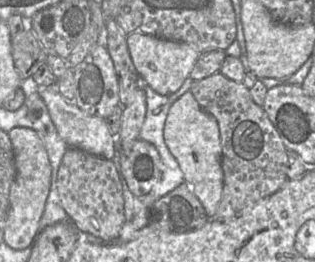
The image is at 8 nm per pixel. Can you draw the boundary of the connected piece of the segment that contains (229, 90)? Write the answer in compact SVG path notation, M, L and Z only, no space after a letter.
M218 72L204 79L195 80L189 92L193 94L200 107L216 119L219 126L224 185L221 200L215 215L211 219L226 221L239 216L245 210L276 193L284 186L288 180L286 174L287 148L263 107L253 101L250 90L242 82L235 82Z

